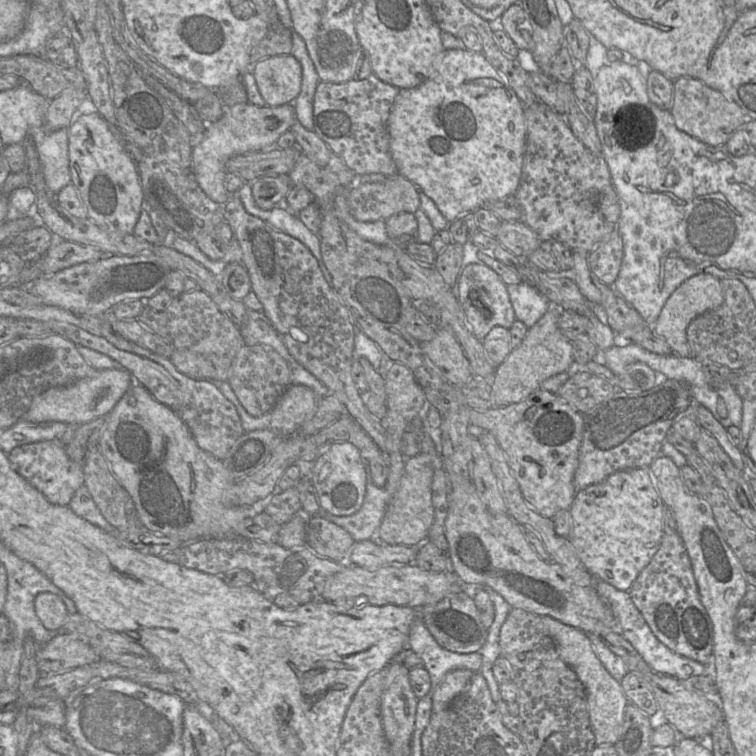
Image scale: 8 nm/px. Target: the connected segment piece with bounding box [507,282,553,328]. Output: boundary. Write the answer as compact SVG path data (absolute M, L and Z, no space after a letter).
M527 282L507 285L516 320L531 328L553 304Z

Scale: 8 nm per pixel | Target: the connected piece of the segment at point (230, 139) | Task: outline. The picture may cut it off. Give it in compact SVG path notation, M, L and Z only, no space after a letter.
M246 103L226 108L217 121L207 123L202 135L190 135L193 172L201 189L213 201L226 205L231 196L225 187L226 162L239 154L280 149L276 145L278 138L290 131L296 119L295 110L289 104L258 107Z

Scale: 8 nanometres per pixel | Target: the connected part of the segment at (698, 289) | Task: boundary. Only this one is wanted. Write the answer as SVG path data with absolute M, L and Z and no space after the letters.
M698 274L683 282L667 299L653 326L656 335L665 339L672 354L690 357L686 330L690 322L706 311L714 310L724 302L720 280L711 274Z

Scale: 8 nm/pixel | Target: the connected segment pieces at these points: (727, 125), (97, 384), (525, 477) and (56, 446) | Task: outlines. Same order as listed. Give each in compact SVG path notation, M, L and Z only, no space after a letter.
M680 77L674 80L670 113L678 129L709 146L725 146L729 137L747 120L738 104L718 90L692 77Z
M123 368L97 370L94 376L45 390L34 398L21 419L32 423L64 422L81 425L99 417L106 417L134 383L132 375Z
M538 389L526 399L507 406L479 411L470 409L469 424L491 432L508 460L527 504L540 515L553 519L561 510L569 509L576 495L574 475L584 430L584 416L556 393Z
M55 439L19 445L8 453L8 459L13 470L28 480L49 502L59 506L68 506L77 489L84 484L83 464L70 459L65 446Z

